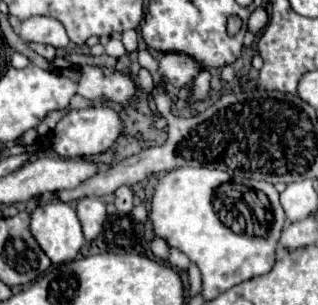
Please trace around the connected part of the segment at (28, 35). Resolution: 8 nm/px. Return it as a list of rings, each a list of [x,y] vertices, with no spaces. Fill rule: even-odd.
[[[34,16],[24,20],[20,28],[20,36],[26,42],[52,44],[54,48],[66,48],[70,42],[64,26],[56,18],[48,18],[48,16]]]

